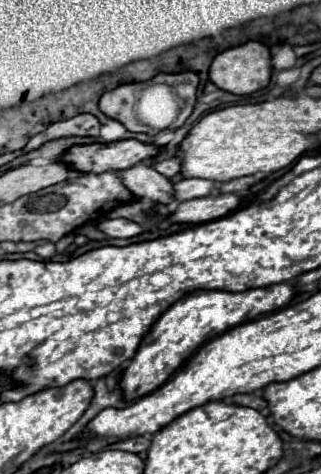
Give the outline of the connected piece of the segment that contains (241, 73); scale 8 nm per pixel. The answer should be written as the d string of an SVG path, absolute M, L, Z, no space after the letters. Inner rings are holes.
M247 41L219 53L209 69L209 79L223 91L251 95L263 89L271 77L269 47L259 41Z

